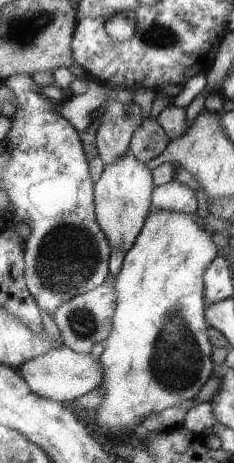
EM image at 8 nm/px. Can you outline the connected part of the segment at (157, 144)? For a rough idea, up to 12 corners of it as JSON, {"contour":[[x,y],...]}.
{"contour":[[157,97],[131,153],[143,163],[159,158],[173,142],[158,122],[171,100]]}

